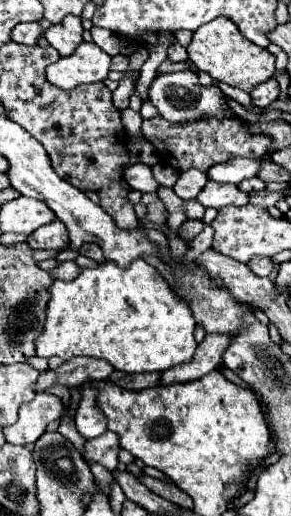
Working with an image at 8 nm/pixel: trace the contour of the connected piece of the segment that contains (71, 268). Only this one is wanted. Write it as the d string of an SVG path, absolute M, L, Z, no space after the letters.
M65 261L65 263L61 263L59 267L55 267L51 273L53 273L53 277L55 277L55 279L73 281L73 279L77 279L77 277L79 277L81 269L79 269L79 265L77 265L75 261Z

